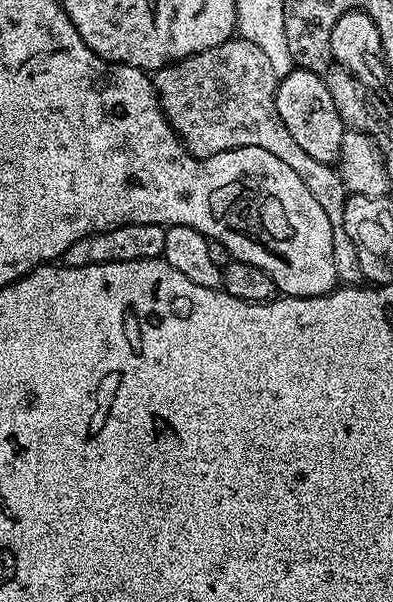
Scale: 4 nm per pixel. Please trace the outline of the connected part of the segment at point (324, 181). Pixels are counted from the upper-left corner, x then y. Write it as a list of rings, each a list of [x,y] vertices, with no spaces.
[[[240,37],[228,39],[203,53],[166,63],[152,72],[151,82],[161,112],[190,155],[206,159],[215,153],[258,147],[267,149],[267,153],[279,157],[283,165],[295,169],[315,201],[319,201],[323,213],[327,213],[327,221],[331,221],[331,253],[338,280],[345,285],[362,282],[359,257],[343,221],[347,192],[340,170],[332,163],[315,161],[315,157],[311,157],[295,142],[295,137],[291,137],[287,125],[283,125],[283,117],[279,117],[279,109],[275,107],[279,76],[275,69],[271,69],[271,60],[259,45]]]

